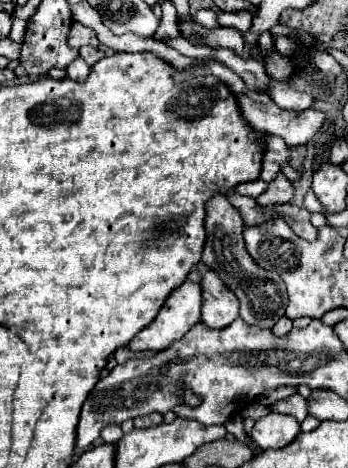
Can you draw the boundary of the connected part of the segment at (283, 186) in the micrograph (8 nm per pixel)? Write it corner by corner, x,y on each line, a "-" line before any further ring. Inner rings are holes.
278,173
278,177
268,183
268,189
256,201
260,205
274,205
274,203
288,203
290,199
292,199
292,185
284,177
284,173

